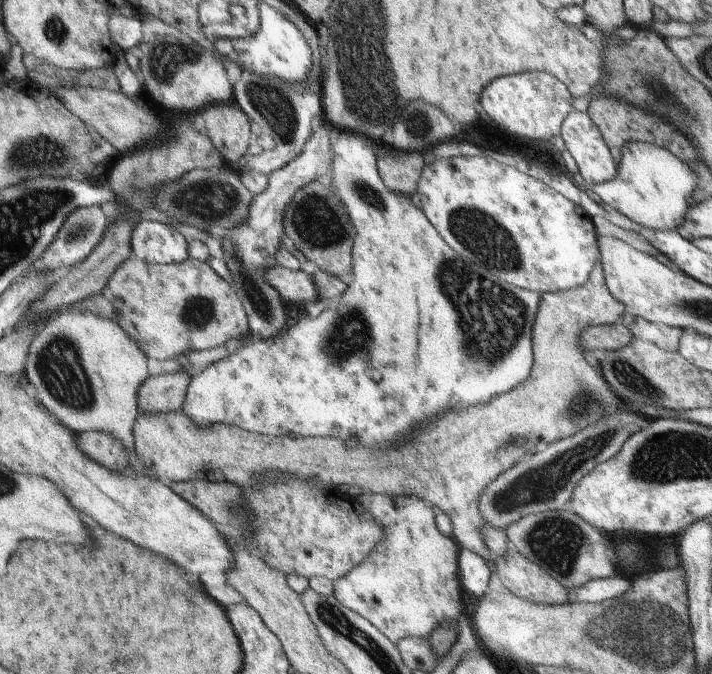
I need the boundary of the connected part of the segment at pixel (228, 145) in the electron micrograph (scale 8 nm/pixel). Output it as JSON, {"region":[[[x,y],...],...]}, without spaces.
{"region":[[[234,103],[208,106],[197,113],[194,124],[212,141],[226,161],[244,159],[248,146],[255,141],[249,116]]]}

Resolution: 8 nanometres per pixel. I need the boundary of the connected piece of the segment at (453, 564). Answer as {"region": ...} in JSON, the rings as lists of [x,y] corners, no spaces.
{"region":[[[363,492],[355,497],[369,516],[383,529],[383,537],[375,544],[374,551],[346,576],[333,582],[333,595],[340,604],[369,620],[395,645],[406,637],[428,637],[440,625],[452,626],[464,611],[460,594],[458,559],[460,548],[451,534],[436,527],[437,511],[421,498],[408,495],[390,496]]]}

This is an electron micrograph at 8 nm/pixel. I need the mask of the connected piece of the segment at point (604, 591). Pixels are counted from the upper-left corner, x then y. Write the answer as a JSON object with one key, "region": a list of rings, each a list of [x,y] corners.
{"region":[[[612,574],[608,578],[594,579],[582,586],[567,591],[570,602],[576,603],[604,603],[618,600],[630,590],[631,582],[628,576]]]}

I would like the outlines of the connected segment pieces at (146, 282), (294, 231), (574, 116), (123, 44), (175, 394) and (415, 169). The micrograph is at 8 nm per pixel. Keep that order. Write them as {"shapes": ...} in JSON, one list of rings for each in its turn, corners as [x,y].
{"shapes":[[[[134,254],[130,257],[117,271],[111,281],[107,284],[104,290],[104,294],[112,299],[112,302],[116,305],[116,308],[120,310],[119,318],[120,324],[128,330],[128,334],[132,334],[132,338],[136,338],[140,342],[140,346],[148,352],[150,358],[156,358],[156,360],[168,360],[171,358],[180,358],[189,351],[192,350],[208,350],[216,348],[220,344],[224,344],[230,338],[246,339],[249,338],[249,320],[247,318],[246,308],[243,306],[243,301],[239,297],[239,293],[234,289],[234,286],[227,280],[224,280],[221,276],[218,276],[218,272],[215,271],[206,261],[199,261],[189,257],[188,260],[181,263],[168,263],[167,265],[161,265],[158,263],[149,263],[142,260],[140,257]]],[[[319,180],[309,182],[295,192],[289,200],[283,216],[285,238],[301,252],[310,262],[322,270],[339,276],[348,283],[354,273],[354,244],[357,230],[349,217],[349,212],[337,190],[332,192],[330,184]]],[[[572,112],[563,122],[561,136],[586,185],[614,180],[617,168],[613,156],[586,112]]],[[[122,14],[112,17],[111,35],[119,47],[126,51],[134,46],[141,46],[149,38],[144,35],[144,22],[134,14]]],[[[184,368],[165,375],[150,375],[140,386],[141,412],[148,414],[180,412],[191,378]]],[[[420,154],[387,155],[377,160],[377,169],[381,180],[392,192],[410,197],[417,193],[423,160]]]]}

